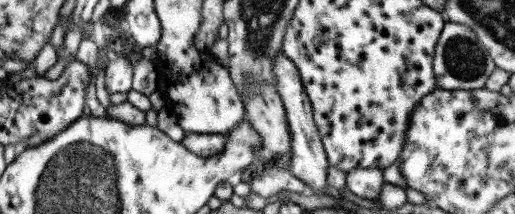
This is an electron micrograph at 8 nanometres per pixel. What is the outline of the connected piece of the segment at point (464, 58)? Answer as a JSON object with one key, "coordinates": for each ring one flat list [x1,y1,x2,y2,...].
{"coordinates":[[445,22,434,47,431,62,436,85,444,90,472,90,483,88,489,74,496,67,483,44,470,28,463,24]]}

